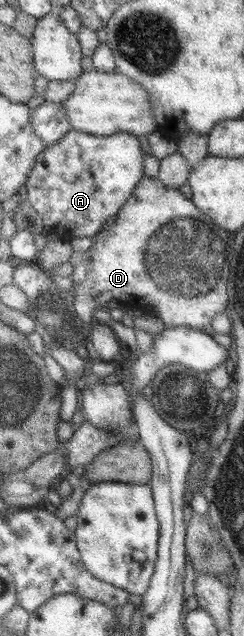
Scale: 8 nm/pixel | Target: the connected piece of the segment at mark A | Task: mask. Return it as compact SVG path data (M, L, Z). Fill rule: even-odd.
M70 129L61 142L46 147L37 157L26 185L28 202L42 218L47 231L54 231L60 235L68 234L72 238L93 238L102 224L119 212L138 185L143 176L142 156L138 137L127 133L102 137Z

